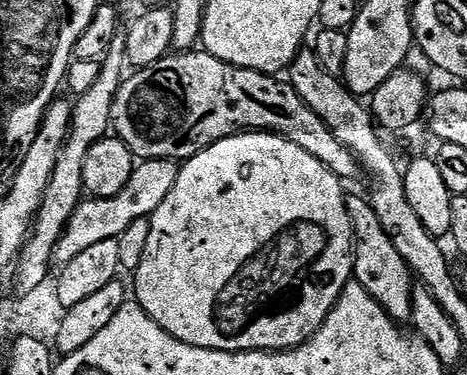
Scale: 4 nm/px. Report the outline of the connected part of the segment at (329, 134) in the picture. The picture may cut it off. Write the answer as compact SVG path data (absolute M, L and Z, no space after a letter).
M175 51L160 59L153 68L148 67L132 74L132 77L130 74L124 80L115 97L111 120L114 136L123 140L136 158L182 163L226 137L234 137L244 131L266 131L288 137L297 143L297 147L309 151L313 159L321 159L321 163L325 163L325 167L329 167L329 171L333 171L340 179L361 173L355 153L349 151L349 147L345 147L345 143L341 143L341 139L337 139L329 127L325 127L323 120L299 98L291 84L278 76L230 65L206 51Z

